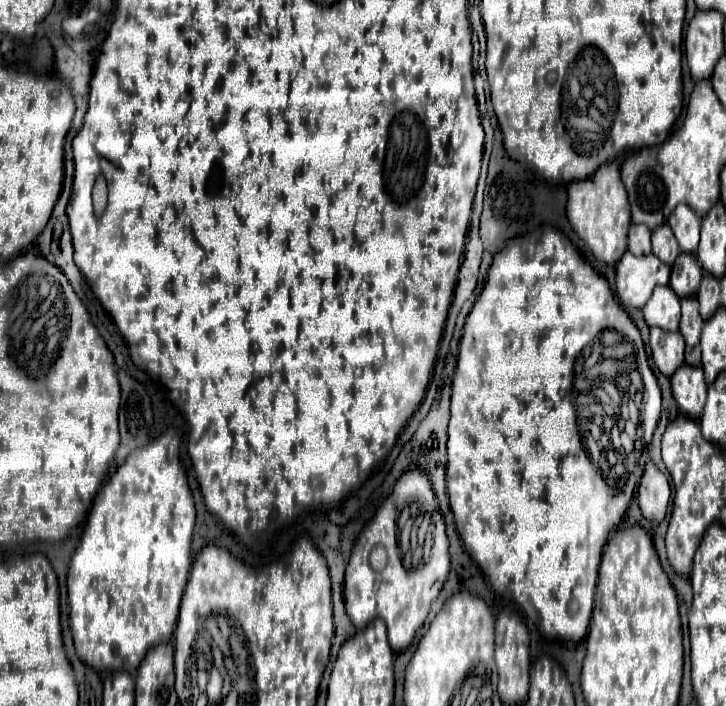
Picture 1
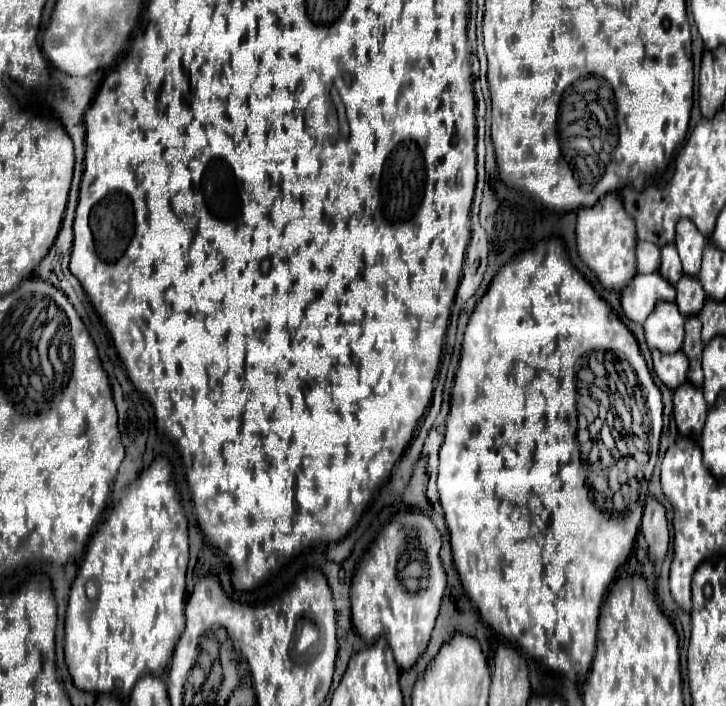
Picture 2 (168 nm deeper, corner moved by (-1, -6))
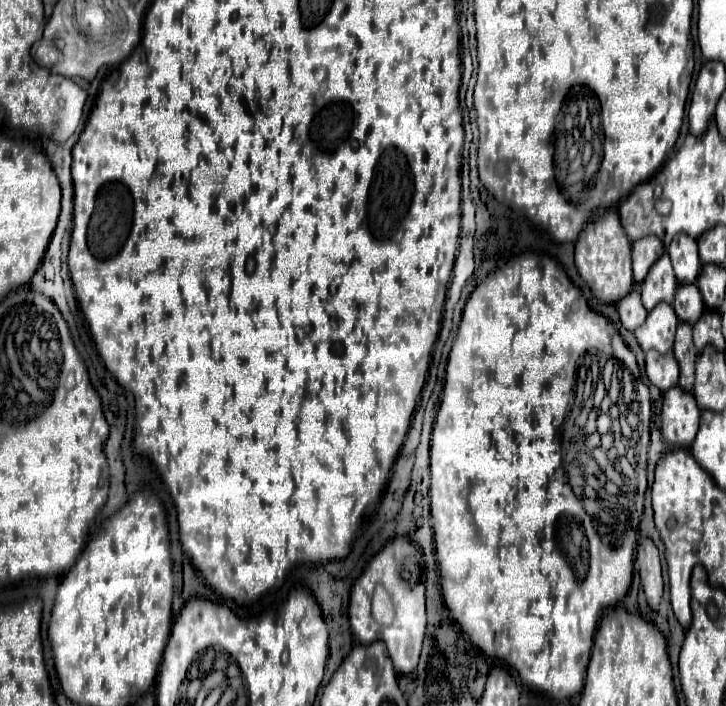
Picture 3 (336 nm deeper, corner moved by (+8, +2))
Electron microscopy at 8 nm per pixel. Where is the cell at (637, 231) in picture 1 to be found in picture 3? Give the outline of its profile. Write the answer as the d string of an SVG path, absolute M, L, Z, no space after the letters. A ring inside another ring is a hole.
M649 235L641 241L633 243L633 277L637 283L641 283L649 271L649 267L663 255L663 245L657 237Z

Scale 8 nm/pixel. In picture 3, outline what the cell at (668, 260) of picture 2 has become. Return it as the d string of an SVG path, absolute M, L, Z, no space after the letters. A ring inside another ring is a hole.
M663 253L655 263L653 269L649 269L649 277L643 281L643 305L645 309L653 309L659 301L673 301L677 289L677 279L669 261L669 255Z

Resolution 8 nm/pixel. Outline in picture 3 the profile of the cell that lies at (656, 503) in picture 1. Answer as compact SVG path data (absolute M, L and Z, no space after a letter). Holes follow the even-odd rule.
M639 537L635 567L641 575L641 583L645 587L647 601L653 609L659 609L663 597L663 579L661 579L661 559L659 549L651 537Z

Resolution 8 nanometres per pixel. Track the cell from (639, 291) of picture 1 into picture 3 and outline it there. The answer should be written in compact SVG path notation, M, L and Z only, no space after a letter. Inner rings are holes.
M633 285L629 297L625 297L625 301L617 301L615 307L619 311L621 323L629 331L635 331L639 325L643 325L647 317L647 309L641 303L641 285Z

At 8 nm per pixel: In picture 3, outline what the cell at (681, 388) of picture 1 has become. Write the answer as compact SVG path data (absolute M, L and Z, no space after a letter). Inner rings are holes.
M679 385L665 391L661 411L661 431L667 447L689 447L699 429L699 407L693 393L685 393Z

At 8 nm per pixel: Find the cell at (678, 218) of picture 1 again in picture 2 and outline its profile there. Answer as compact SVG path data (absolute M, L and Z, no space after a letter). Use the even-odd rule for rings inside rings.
M690 221L678 223L676 249L678 249L678 255L682 259L684 275L696 277L700 273L704 245L706 245L706 237L702 237L702 233L698 233L698 229L694 229L694 225L690 225Z

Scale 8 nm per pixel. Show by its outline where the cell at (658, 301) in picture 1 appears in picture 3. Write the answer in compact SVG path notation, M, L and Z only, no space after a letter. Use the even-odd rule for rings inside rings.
M661 301L661 305L655 305L649 311L645 325L641 325L641 329L637 329L635 337L637 337L639 345L643 347L643 351L655 349L659 353L667 353L673 349L677 325L679 325L679 319L673 313L673 307L669 303Z

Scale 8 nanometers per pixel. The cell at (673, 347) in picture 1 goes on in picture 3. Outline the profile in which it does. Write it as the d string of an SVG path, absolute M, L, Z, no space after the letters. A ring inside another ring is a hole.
M673 351L661 355L661 353L645 353L645 369L649 381L659 387L661 391L671 389L679 381L679 365L677 359L673 357Z

